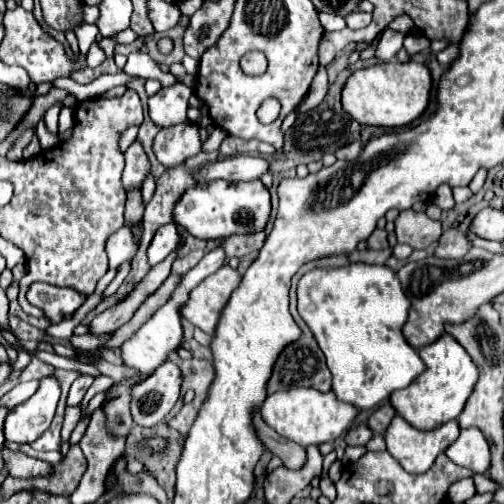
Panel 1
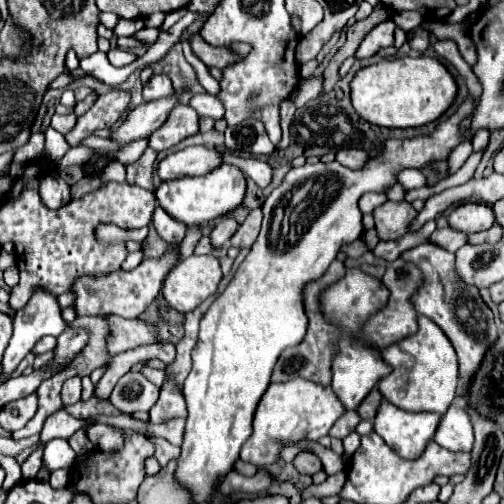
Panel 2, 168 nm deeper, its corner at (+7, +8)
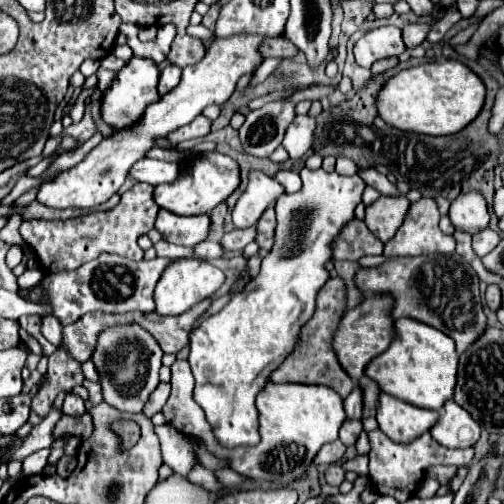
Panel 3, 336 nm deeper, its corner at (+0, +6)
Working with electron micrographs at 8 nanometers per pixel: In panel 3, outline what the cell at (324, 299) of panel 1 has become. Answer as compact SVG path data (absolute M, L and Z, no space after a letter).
M355 386L353 392L345 398L345 414L349 420L361 420L361 408L363 408L363 396L361 388Z

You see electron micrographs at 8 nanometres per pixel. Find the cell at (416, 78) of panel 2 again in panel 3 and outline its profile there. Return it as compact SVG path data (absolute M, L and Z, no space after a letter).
M457 60L427 62L403 70L385 84L377 100L379 116L387 124L399 130L427 134L427 136L457 134L479 116L483 104L485 104L483 80Z

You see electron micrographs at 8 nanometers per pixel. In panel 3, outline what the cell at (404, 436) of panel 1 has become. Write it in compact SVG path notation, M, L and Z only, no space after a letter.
M379 394L377 422L379 428L395 442L411 442L419 434L427 432L439 418L437 410L425 410L399 400L391 394Z

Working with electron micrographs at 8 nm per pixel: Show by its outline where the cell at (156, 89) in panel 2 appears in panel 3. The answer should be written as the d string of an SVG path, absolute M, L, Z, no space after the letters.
M173 64L165 66L161 70L161 76L159 76L159 94L163 96L169 90L173 90L179 84L179 80L181 80L181 68L179 66L173 66Z

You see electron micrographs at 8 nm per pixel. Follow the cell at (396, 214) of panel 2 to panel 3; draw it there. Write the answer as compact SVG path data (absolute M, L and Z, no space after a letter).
M381 196L371 206L365 208L365 224L377 234L381 242L389 242L397 228L403 224L409 210L409 200L405 196Z

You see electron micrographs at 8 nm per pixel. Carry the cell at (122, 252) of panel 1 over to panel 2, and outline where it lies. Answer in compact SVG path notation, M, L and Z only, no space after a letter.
M100 224L96 228L96 238L104 244L114 244L114 242L128 242L128 240L136 240L142 242L148 234L148 228L138 228L138 230L124 230L118 228L116 224Z

